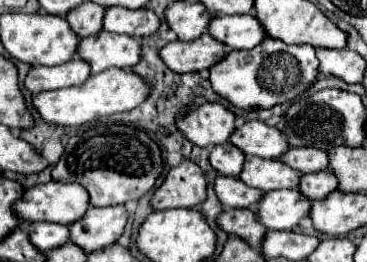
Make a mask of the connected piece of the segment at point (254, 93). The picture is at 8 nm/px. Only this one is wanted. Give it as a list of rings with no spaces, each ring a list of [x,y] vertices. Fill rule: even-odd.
[[[266,37],[250,51],[228,51],[222,61],[210,67],[210,83],[222,99],[238,109],[272,109],[300,99],[316,81],[318,65],[312,45],[286,45],[280,39]]]

